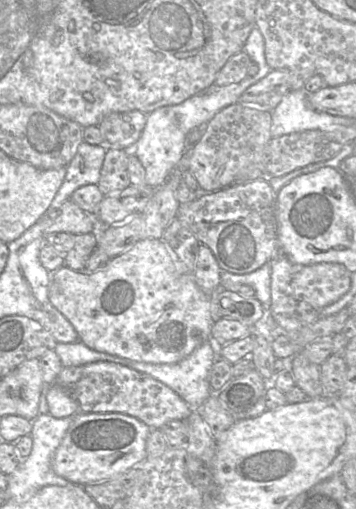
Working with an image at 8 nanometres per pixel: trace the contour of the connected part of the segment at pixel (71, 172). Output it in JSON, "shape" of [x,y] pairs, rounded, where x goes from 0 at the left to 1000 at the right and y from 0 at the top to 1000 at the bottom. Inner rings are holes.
{"shape":[[[239,277],[225,283],[188,326],[180,358],[146,395],[140,413],[166,413],[219,369],[275,363],[298,297],[295,285],[256,285]]]}

